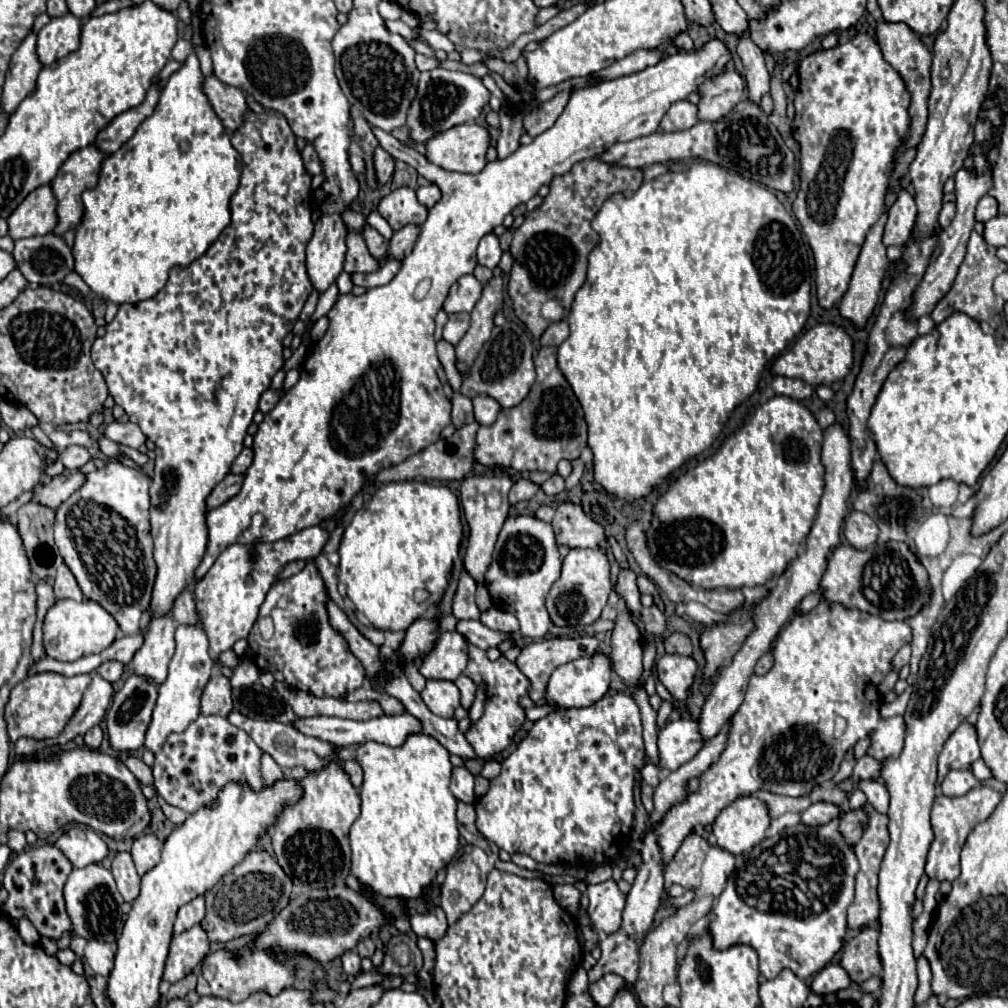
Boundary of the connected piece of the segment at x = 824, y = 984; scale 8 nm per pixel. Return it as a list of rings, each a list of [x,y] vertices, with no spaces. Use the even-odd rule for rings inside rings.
[[[828,964],[824,970],[820,970],[814,976],[810,990],[818,996],[826,996],[826,994],[836,994],[838,990],[844,990],[848,986],[850,986],[850,978],[846,970],[838,964]]]

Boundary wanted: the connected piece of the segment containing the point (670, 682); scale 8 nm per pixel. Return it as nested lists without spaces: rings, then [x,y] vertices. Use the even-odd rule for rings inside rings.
[[[664,654],[658,662],[656,662],[656,672],[658,672],[658,680],[668,688],[668,692],[676,698],[676,700],[684,700],[688,694],[688,688],[694,680],[696,674],[696,662],[688,656],[680,656],[680,654]]]

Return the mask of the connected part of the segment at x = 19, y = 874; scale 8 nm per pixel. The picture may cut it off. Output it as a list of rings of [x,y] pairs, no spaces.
[[[52,844],[30,846],[22,850],[6,864],[4,870],[4,888],[8,890],[8,900],[4,904],[6,914],[12,920],[28,918],[40,936],[52,938],[54,942],[60,940],[64,934],[74,934],[72,922],[68,920],[64,894],[62,894],[70,872],[72,872],[72,864]]]

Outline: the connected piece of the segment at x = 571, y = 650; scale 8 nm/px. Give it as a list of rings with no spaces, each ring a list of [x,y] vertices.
[[[594,636],[582,638],[550,638],[542,642],[532,642],[522,648],[516,658],[516,666],[530,680],[528,696],[538,702],[544,698],[544,690],[550,674],[580,656],[594,656],[600,650],[600,642]]]

